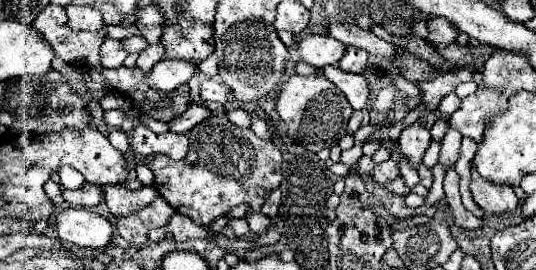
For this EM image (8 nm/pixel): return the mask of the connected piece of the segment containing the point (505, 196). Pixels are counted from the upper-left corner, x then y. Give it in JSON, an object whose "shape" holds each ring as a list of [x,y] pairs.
{"shape":[[[475,169],[471,171],[471,193],[475,203],[485,209],[489,215],[503,215],[519,207],[519,199],[509,185],[493,185],[483,179]]]}

